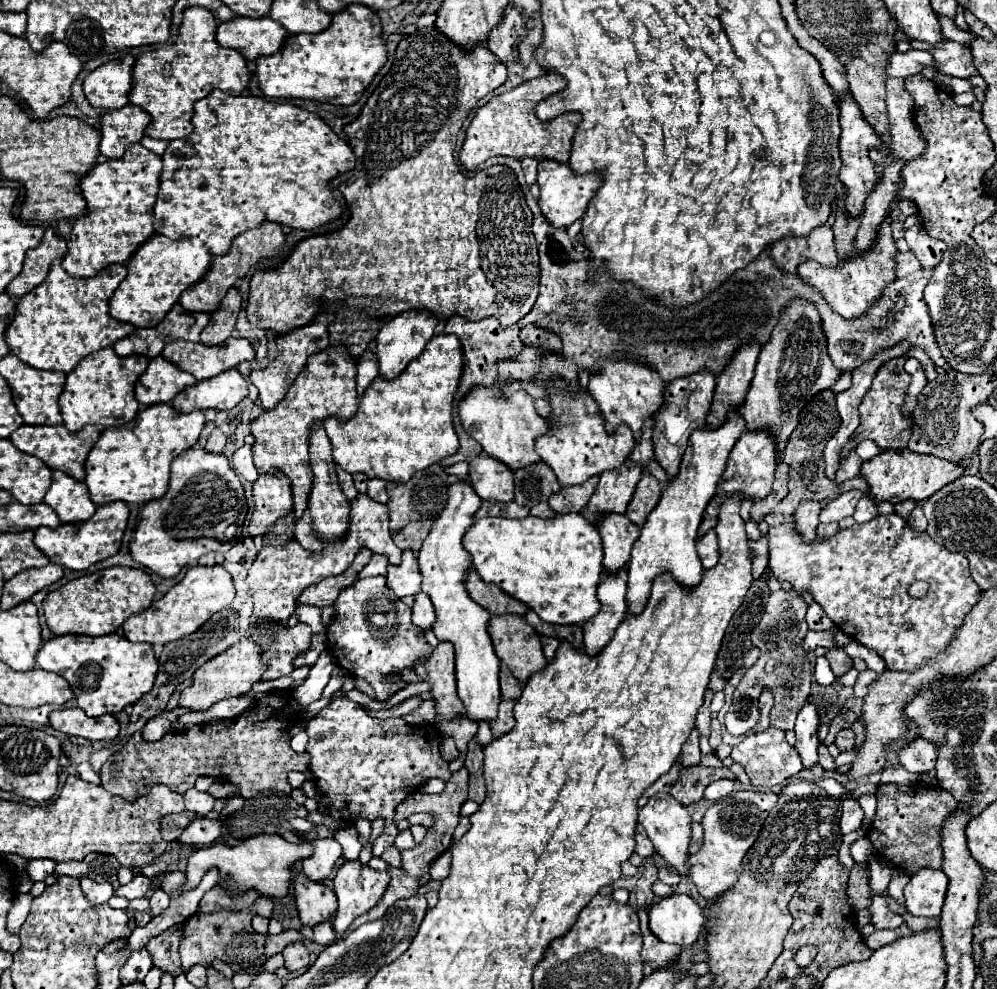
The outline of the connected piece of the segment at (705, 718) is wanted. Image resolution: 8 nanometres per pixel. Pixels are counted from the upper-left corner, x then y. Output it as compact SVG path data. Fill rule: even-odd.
M706 690L706 696L704 696L704 704L696 716L696 728L700 730L702 736L708 736L710 734L710 720L712 720L712 714L710 714L710 702L714 698L714 690Z

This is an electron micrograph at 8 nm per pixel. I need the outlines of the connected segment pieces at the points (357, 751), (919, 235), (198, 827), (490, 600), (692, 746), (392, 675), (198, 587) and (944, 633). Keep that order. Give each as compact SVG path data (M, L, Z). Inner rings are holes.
M336 698L330 702L318 716L308 720L306 728L310 740L308 740L308 754L310 754L310 770L314 774L316 790L320 794L318 804L322 804L324 816L330 816L340 822L354 822L358 818L366 818L374 822L376 818L384 818L384 830L374 840L372 854L380 856L388 846L394 844L394 838L398 834L398 828L394 824L394 814L396 806L412 792L416 792L426 780L430 778L440 778L444 782L450 780L452 772L448 770L448 762L440 756L440 744L442 736L434 728L416 728L406 724L402 718L388 718L388 720L378 720L370 718L366 710L346 698Z
M916 224L910 230L906 230L904 240L910 244L910 250L916 254L922 268L936 268L936 264L940 264L942 260L942 254L946 252L946 244L928 236L922 224Z
M196 818L178 838L180 844L186 846L210 846L214 840L218 840L222 828L222 820L210 820L210 818Z
M470 570L470 574L468 574L466 588L468 588L470 598L494 616L502 616L502 614L520 614L520 616L524 616L528 612L526 604L516 602L512 596L504 594L496 586L490 586L490 584L482 582L480 576L474 570Z
M692 730L684 748L682 748L682 766L696 766L700 764L700 748L698 748L698 730Z
M384 576L362 578L344 588L334 602L334 610L334 624L328 626L328 648L338 666L346 668L356 678L366 680L376 690L380 702L386 702L390 696L406 688L408 682L398 680L396 676L402 670L414 670L416 664L426 660L432 652L432 646L416 636L418 632L410 620L412 610L394 596L386 586Z
M192 566L162 600L154 600L148 610L128 618L122 624L124 638L130 642L148 642L152 646L180 640L202 628L202 624L212 614L228 606L234 600L234 594L236 590L232 584L232 576L222 566Z
M876 516L868 524L854 524L848 530L840 530L830 540L818 540L814 544L804 544L802 536L794 530L794 518L784 524L770 528L768 532L768 566L776 574L778 582L790 582L794 590L802 592L808 588L814 600L822 606L826 616L850 638L858 640L866 648L876 650L890 670L910 670L926 664L930 658L938 656L948 642L954 638L958 626L962 626L964 616L980 598L980 588L970 578L968 560L956 552L948 552L944 546L936 544L926 532L912 530L900 516ZM916 580L926 580L930 584L928 596L916 600L908 596L908 586ZM906 622L914 626L904 628Z

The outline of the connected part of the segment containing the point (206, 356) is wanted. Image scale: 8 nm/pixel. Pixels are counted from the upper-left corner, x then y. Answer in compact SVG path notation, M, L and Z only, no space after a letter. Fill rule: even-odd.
M228 338L224 344L218 346L204 346L200 342L186 342L178 340L164 348L162 356L172 360L184 372L190 372L196 380L208 380L236 368L240 362L254 360L254 348L244 338Z

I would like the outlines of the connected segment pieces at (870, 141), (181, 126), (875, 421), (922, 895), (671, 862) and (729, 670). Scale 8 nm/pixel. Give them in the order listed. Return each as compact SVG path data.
M846 92L844 96L836 96L834 94L834 98L838 100L840 128L842 128L842 134L840 134L840 156L842 156L844 168L840 170L840 182L848 188L846 210L854 218L858 218L860 212L864 212L864 200L868 198L868 192L872 192L872 188L876 188L876 184L878 184L874 162L868 158L868 152L874 150L874 148L878 148L882 142L880 142L880 136L872 130L872 126L868 122L864 122L860 106L852 100L850 92Z
M190 6L184 10L184 22L180 26L178 40L172 46L150 50L136 60L134 88L130 92L130 104L140 106L152 116L146 136L160 140L184 138L192 132L194 102L208 96L214 88L228 94L240 94L250 82L250 70L246 58L230 48L222 48L216 42L218 20L210 10Z
M892 358L886 364L880 366L880 370L874 376L874 382L870 390L866 392L862 404L860 404L860 426L852 434L852 438L844 444L840 450L840 462L848 456L850 450L854 450L862 440L872 440L876 442L882 450L896 450L896 448L906 448L910 440L910 422L904 418L900 412L904 404L904 394L910 384L910 376L904 372L904 358Z
M924 868L916 872L904 888L906 908L914 916L938 918L942 912L946 888L948 888L948 878L944 876L942 870Z
M658 794L648 800L644 808L638 812L638 822L646 828L648 838L652 840L656 854L660 854L668 866L676 868L678 874L688 876L688 848L690 848L690 838L692 838L692 818L684 806L680 806L676 800L672 800L670 794Z
M764 576L756 582L752 582L742 606L732 616L722 648L718 652L716 670L722 678L728 678L736 672L736 668L742 666L742 656L752 648L750 632L756 626L756 622L762 618L764 606L766 606L766 580Z

